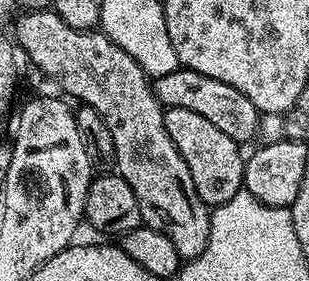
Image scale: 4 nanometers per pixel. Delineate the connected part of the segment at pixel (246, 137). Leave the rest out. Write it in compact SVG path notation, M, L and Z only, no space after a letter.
M178 69L174 73L166 73L166 77L158 77L152 84L152 92L165 109L190 109L211 121L226 137L234 142L247 145L256 135L260 127L262 113L252 104L246 93L238 93L234 85L226 85L226 81L214 81L214 77L206 77L206 73L194 73L187 69Z

